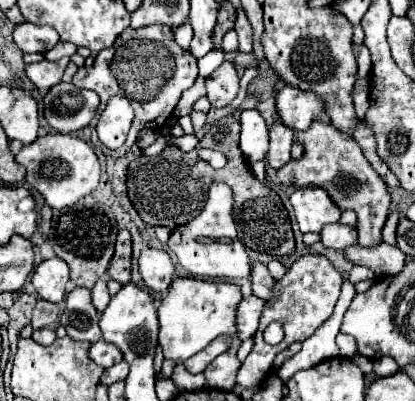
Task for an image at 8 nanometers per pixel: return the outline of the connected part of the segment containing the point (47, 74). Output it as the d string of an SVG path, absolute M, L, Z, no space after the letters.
M61 58L61 60L57 60L57 62L43 60L43 62L39 62L39 64L29 64L25 72L27 72L29 80L31 80L39 90L43 90L43 88L51 88L51 86L55 86L57 82L61 82L67 64L69 64L69 58Z

